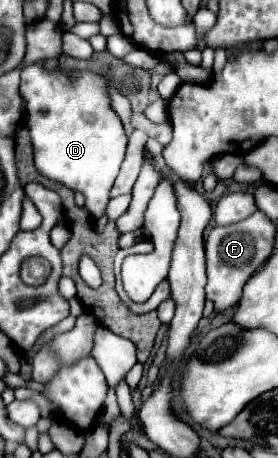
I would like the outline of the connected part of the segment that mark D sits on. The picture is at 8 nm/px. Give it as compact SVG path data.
M39 60L23 64L21 96L26 101L25 124L33 144L35 168L41 176L81 192L89 214L95 220L101 218L128 145L123 124L107 96L107 78L93 70L47 70Z

